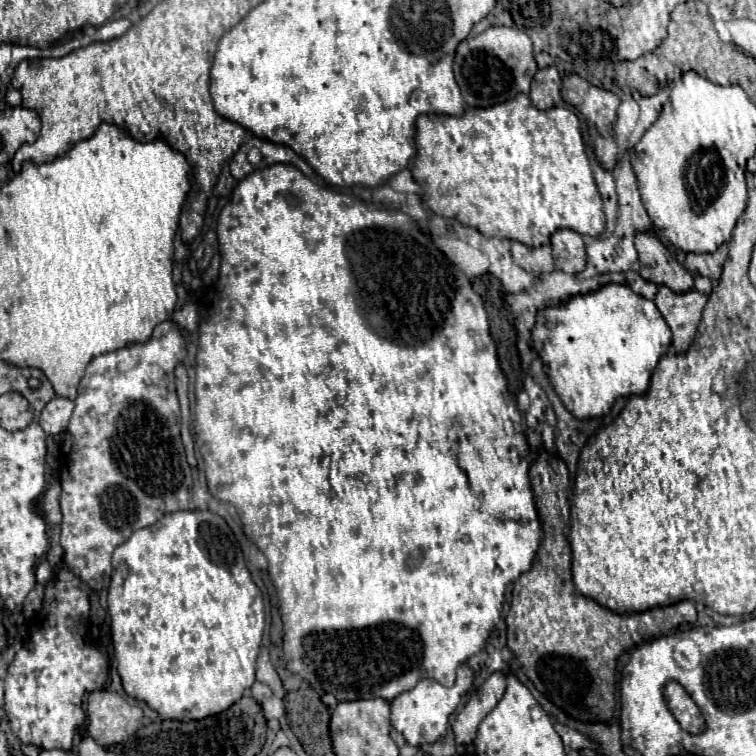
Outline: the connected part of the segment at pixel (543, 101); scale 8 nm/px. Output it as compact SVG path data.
M554 66L538 70L532 80L532 90L530 90L532 104L538 110L548 110L552 106L558 106L562 100L560 86L562 86L562 78Z

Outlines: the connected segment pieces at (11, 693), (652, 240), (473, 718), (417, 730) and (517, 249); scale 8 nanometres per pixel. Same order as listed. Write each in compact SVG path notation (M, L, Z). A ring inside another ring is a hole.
M60 562L44 590L42 630L16 652L8 666L4 710L12 734L22 744L34 744L42 750L70 750L86 718L82 708L84 694L106 686L108 660L96 648L86 646L86 634L82 632L82 626L90 622L90 594L92 588Z
M652 234L636 236L636 250L640 260L640 276L656 286L668 286L674 292L688 292L694 288L694 276L670 256L668 248Z
M494 672L482 684L482 688L470 696L468 704L464 706L464 710L458 712L456 722L452 726L456 744L472 744L474 742L476 732L478 732L478 724L496 708L496 704L504 696L504 690L506 690L504 674Z
M462 664L458 668L458 678L456 684L446 688L434 678L422 678L412 690L402 692L390 702L390 712L392 712L392 726L404 734L406 742L412 746L420 746L426 742L436 742L440 740L446 730L448 730L448 718L450 714L458 708L462 696L472 688L474 682L474 672L468 664Z
M512 242L512 258L514 258L514 262L518 266L522 266L526 272L530 272L536 278L556 270L550 246L528 248L528 246L520 244L520 242Z

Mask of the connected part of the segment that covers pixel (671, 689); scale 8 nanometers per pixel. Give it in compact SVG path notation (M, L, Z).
M672 680L664 686L664 700L668 704L668 710L688 734L700 734L706 730L706 722L700 714L700 708L678 682Z

